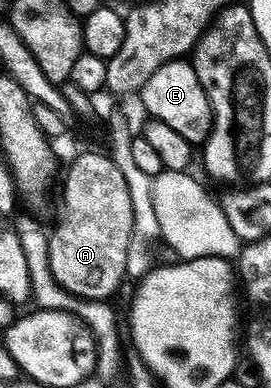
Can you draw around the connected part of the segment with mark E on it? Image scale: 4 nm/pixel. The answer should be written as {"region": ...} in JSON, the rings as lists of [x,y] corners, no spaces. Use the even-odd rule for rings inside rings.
{"region":[[[187,59],[171,60],[154,70],[139,94],[149,117],[166,122],[166,126],[178,130],[178,134],[182,134],[182,138],[189,140],[193,146],[203,145],[208,139],[212,127],[212,106],[198,82],[195,68]]]}

